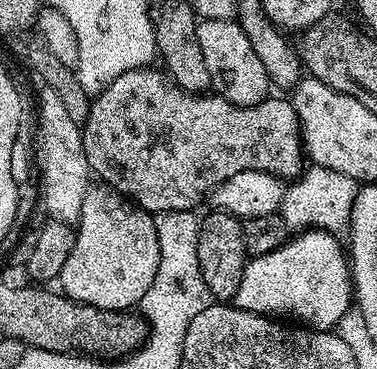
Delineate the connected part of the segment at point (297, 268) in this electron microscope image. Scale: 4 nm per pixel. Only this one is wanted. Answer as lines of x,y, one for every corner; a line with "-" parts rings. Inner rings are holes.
309,229
289,238
283,247
249,258
235,306
255,315
287,317
313,331
332,331
354,303
350,263
336,239
335,234

